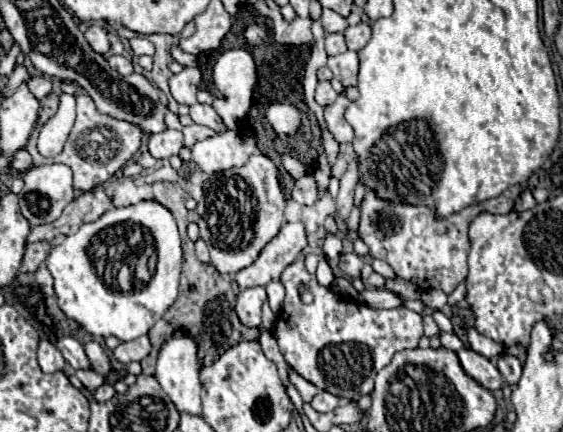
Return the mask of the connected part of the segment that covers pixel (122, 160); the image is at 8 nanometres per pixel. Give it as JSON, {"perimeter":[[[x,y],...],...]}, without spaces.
{"perimeter":[[[49,93],[45,99],[41,99],[41,113],[39,113],[37,125],[35,125],[35,129],[29,137],[29,143],[27,143],[27,151],[31,153],[35,167],[47,165],[47,163],[69,165],[71,171],[73,171],[75,189],[91,191],[97,185],[105,183],[111,175],[115,175],[137,153],[137,149],[141,145],[141,135],[143,135],[141,129],[137,129],[137,125],[129,125],[127,121],[105,117],[103,113],[97,113],[97,107],[93,105],[93,99],[89,95],[77,95],[77,119],[75,119],[75,125],[69,133],[69,139],[67,139],[63,151],[57,157],[51,157],[51,159],[37,157],[37,147],[35,147],[37,133],[41,129],[41,125],[57,113],[57,107],[59,107],[59,95]]]}

